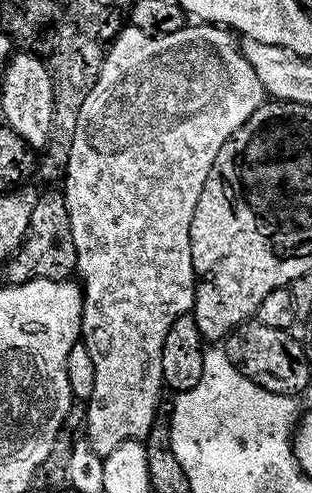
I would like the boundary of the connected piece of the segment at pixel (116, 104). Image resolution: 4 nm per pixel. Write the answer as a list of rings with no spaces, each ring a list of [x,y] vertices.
[[[203,21],[195,25],[197,27],[185,25],[178,29],[178,33],[169,35],[147,35],[131,25],[121,29],[104,56],[104,64],[98,73],[98,81],[94,81],[94,89],[90,89],[86,101],[82,101],[82,113],[78,113],[78,129],[74,129],[66,174],[62,179],[62,194],[70,213],[70,231],[74,233],[76,271],[84,293],[80,333],[86,349],[90,349],[90,358],[94,360],[94,393],[86,403],[86,438],[94,453],[101,457],[114,453],[114,449],[118,449],[118,445],[126,441],[143,440],[152,424],[157,422],[156,406],[160,403],[160,391],[164,387],[162,341],[166,333],[170,333],[173,321],[179,315],[189,314],[193,310],[192,306],[195,308],[198,303],[198,276],[194,262],[194,244],[190,241],[190,221],[194,217],[202,185],[206,185],[206,177],[210,173],[210,165],[214,165],[214,157],[218,157],[218,149],[222,149],[231,135],[266,101],[262,81],[258,81],[258,73],[254,73],[250,61],[246,61],[246,57],[240,52],[237,36],[220,25]]]

